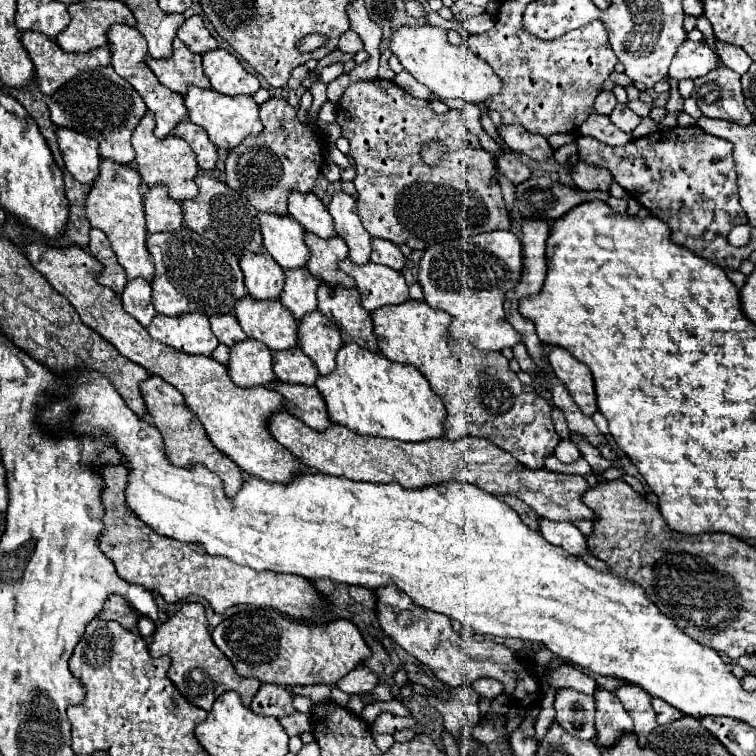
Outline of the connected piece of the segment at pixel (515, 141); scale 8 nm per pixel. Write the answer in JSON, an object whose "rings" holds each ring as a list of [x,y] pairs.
{"rings":[[[500,126],[498,132],[514,152],[520,152],[536,162],[548,162],[554,156],[554,148],[548,144],[548,138],[530,134],[522,126]]]}

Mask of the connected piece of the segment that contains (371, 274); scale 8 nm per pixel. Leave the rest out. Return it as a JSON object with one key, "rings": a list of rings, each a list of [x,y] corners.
{"rings":[[[342,260],[340,268],[342,272],[346,272],[356,280],[362,306],[368,312],[374,312],[374,308],[378,310],[382,306],[402,304],[410,300],[408,284],[398,270],[392,270],[388,266],[374,264],[374,262],[358,266],[352,260]]]}

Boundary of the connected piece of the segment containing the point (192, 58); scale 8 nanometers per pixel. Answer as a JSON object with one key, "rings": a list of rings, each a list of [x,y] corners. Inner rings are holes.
{"rings":[[[174,38],[174,54],[170,58],[154,60],[148,56],[146,64],[164,86],[182,96],[186,96],[188,86],[210,88],[210,80],[202,72],[202,56],[192,54],[178,38]]]}

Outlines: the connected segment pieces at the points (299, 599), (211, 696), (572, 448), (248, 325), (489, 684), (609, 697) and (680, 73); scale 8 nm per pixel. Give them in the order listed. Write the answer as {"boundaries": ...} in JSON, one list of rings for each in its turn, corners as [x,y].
{"boundaries":[[[[120,464],[114,468],[106,468],[102,476],[106,476],[106,492],[102,494],[102,502],[106,506],[106,530],[102,534],[100,546],[104,554],[116,564],[116,570],[124,580],[140,584],[148,590],[156,590],[164,596],[166,602],[178,602],[190,594],[198,594],[206,598],[218,614],[224,614],[230,606],[250,604],[256,608],[278,608],[280,612],[306,622],[318,622],[326,616],[328,604],[308,578],[294,574],[254,572],[252,568],[238,566],[226,558],[210,556],[202,548],[202,544],[160,536],[152,528],[148,528],[148,524],[144,524],[126,504],[130,470]]],[[[194,602],[184,604],[172,618],[168,618],[160,628],[156,628],[148,644],[148,650],[150,650],[150,656],[154,658],[158,656],[172,658],[168,678],[176,684],[176,688],[182,692],[182,696],[188,702],[204,710],[210,710],[214,700],[228,690],[238,692],[242,696],[242,704],[248,706],[260,688],[260,680],[238,676],[232,662],[226,658],[226,654],[214,644],[214,640],[210,640],[208,620],[202,604],[194,604]]],[[[562,440],[562,442],[558,444],[558,448],[554,450],[554,456],[556,456],[560,462],[568,464],[568,462],[576,462],[576,460],[580,458],[580,452],[578,452],[578,448],[576,448],[576,444],[574,444],[572,440]]],[[[246,296],[236,304],[234,314],[248,338],[264,342],[270,350],[298,346],[298,322],[278,300],[262,302]]],[[[490,678],[476,680],[472,686],[474,686],[476,694],[480,696],[480,700],[494,700],[502,692],[502,684],[498,684],[496,680],[490,680]]],[[[602,688],[594,694],[594,698],[596,698],[596,742],[608,750],[624,734],[630,734],[634,730],[634,724],[628,712],[622,708],[620,700],[612,692]]],[[[686,40],[680,44],[678,52],[672,58],[668,78],[682,82],[682,80],[696,80],[710,70],[718,68],[720,58],[706,42],[692,42]]]]}

